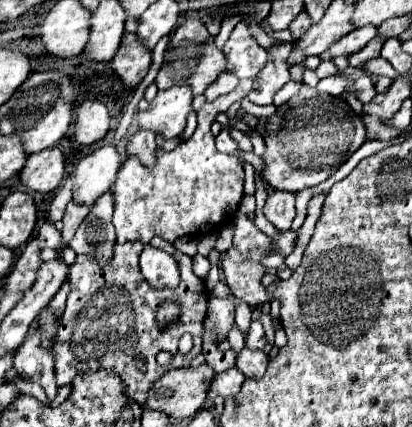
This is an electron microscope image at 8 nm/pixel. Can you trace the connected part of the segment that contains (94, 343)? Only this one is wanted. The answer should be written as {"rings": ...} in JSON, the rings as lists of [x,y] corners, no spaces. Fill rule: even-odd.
{"rings":[[[154,237],[152,247],[170,251],[180,265],[182,281],[172,297],[166,297],[166,291],[150,289],[138,269],[138,257],[146,243],[130,241],[124,245],[114,245],[114,257],[108,265],[100,265],[96,257],[78,255],[76,263],[70,267],[66,283],[70,287],[66,309],[62,313],[62,329],[56,333],[54,359],[56,359],[56,383],[58,387],[70,385],[74,375],[80,371],[94,369],[114,369],[124,385],[130,399],[144,405],[152,385],[170,369],[186,367],[202,351],[202,323],[208,309],[208,291],[200,277],[194,275],[194,261],[180,253],[172,243]],[[166,301],[174,301],[180,307],[180,317],[168,323],[164,329],[156,321],[158,309]],[[190,333],[194,337],[194,347],[188,355],[178,353],[178,339]],[[160,351],[170,351],[174,357],[166,367],[156,365],[156,355]]]}

